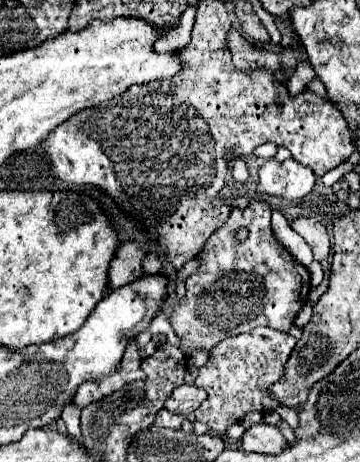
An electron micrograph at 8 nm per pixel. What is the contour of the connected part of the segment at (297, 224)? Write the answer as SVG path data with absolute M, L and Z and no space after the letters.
M295 218L289 222L289 226L299 234L303 236L303 240L311 246L313 250L313 256L315 260L325 260L331 252L331 242L329 242L329 234L327 234L327 228L317 222L315 218Z

